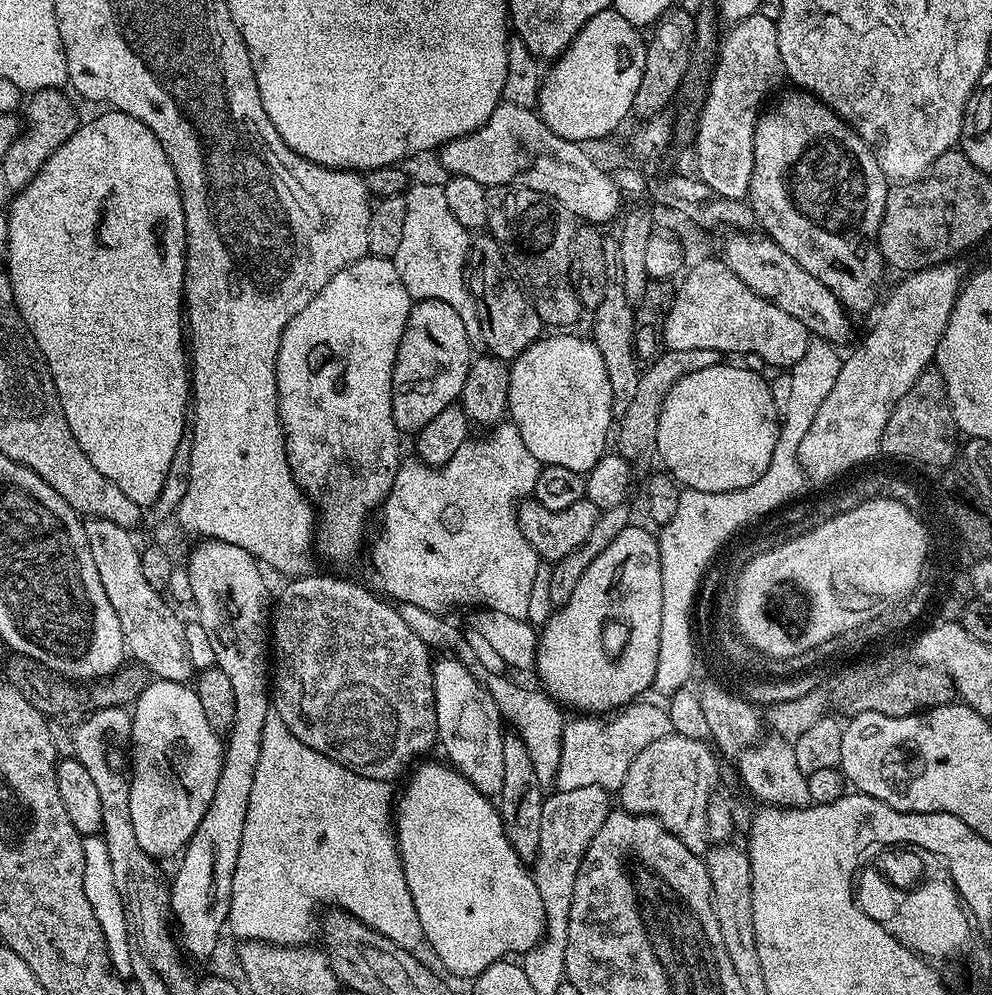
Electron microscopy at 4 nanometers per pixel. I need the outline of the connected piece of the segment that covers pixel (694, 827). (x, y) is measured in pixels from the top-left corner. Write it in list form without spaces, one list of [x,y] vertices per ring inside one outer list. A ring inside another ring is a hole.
[[[675,734],[650,742],[626,770],[626,778],[618,789],[619,807],[639,816],[652,816],[670,834],[674,834],[686,846],[686,850],[703,854],[708,851],[708,827],[706,826],[706,802],[717,787],[720,768],[716,765],[717,753],[711,743]]]

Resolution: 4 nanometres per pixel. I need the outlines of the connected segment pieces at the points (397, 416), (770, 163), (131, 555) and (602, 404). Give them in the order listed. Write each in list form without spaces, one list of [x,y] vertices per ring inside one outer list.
[[[415,301],[406,318],[406,330],[402,330],[392,371],[392,413],[397,429],[404,434],[418,433],[446,406],[457,403],[473,359],[474,349],[458,313],[446,302]]]
[[[792,90],[789,96],[782,97],[773,108],[771,106],[765,107],[757,118],[756,129],[754,130],[754,170],[746,197],[748,204],[751,205],[756,215],[756,223],[761,229],[762,227],[765,228],[763,231],[769,240],[774,241],[778,246],[782,246],[782,250],[786,250],[786,254],[790,254],[790,258],[794,258],[794,262],[798,262],[798,266],[802,266],[802,270],[806,270],[806,274],[814,274],[814,278],[818,278],[818,282],[822,282],[822,286],[829,288],[839,298],[845,309],[852,314],[868,312],[872,307],[873,311],[878,304],[875,288],[879,286],[884,272],[886,273],[886,265],[883,256],[874,254],[874,245],[876,244],[876,236],[880,233],[880,223],[884,217],[884,207],[886,206],[889,187],[890,182],[882,174],[872,147],[837,112],[833,112],[827,104],[822,103],[811,92]]]
[[[97,516],[87,517],[84,529],[94,566],[98,566],[98,578],[102,578],[102,587],[106,589],[106,598],[110,598],[110,606],[114,606],[114,614],[118,614],[118,626],[122,626],[127,655],[148,669],[157,680],[173,680],[179,684],[191,681],[194,671],[192,660],[188,657],[184,624],[164,601],[165,597],[146,583],[140,565],[140,548],[132,537],[133,533],[116,522]]]
[[[545,335],[535,340],[511,361],[508,369],[508,410],[510,423],[522,434],[526,450],[534,454],[536,461],[550,466],[566,466],[566,470],[588,473],[604,455],[608,444],[608,431],[613,431],[612,405],[614,393],[610,390],[610,378],[606,378],[606,362],[598,354],[598,346],[587,335]]]

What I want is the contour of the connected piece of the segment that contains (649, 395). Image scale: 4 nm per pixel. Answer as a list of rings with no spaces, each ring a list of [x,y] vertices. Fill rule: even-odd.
[[[714,350],[661,351],[660,355],[641,371],[638,378],[638,390],[632,392],[626,414],[619,417],[619,455],[633,466],[646,463],[651,456],[655,457],[658,446],[658,414],[662,414],[662,402],[666,402],[666,394],[670,390],[670,386],[674,386],[674,382],[686,378],[686,374],[694,374],[694,370],[706,370],[706,366],[714,366],[721,363],[721,360],[721,353]]]

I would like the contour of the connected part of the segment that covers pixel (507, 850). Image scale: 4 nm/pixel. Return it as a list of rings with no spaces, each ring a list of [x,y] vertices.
[[[428,762],[417,763],[411,769],[412,777],[410,772],[404,797],[395,801],[396,847],[400,850],[406,886],[410,886],[414,910],[426,944],[440,959],[445,973],[475,978],[492,963],[507,956],[516,956],[512,954],[523,955],[533,948],[532,924],[540,926],[544,922],[542,898],[529,865],[518,858],[502,830],[499,807],[447,763],[424,763]]]

